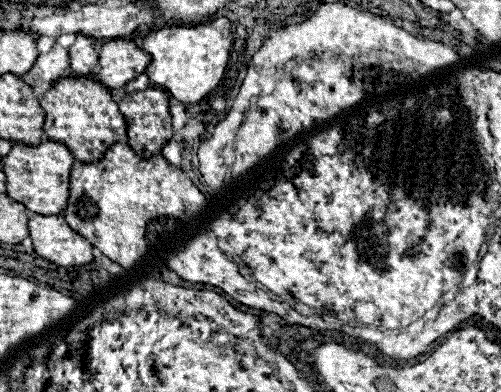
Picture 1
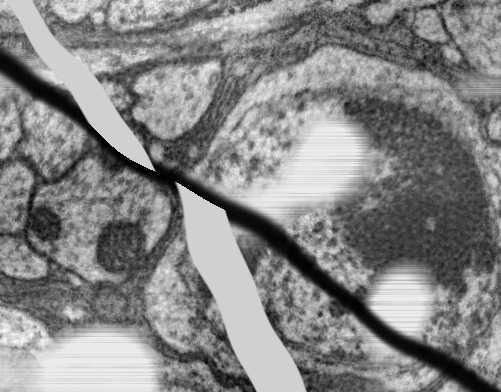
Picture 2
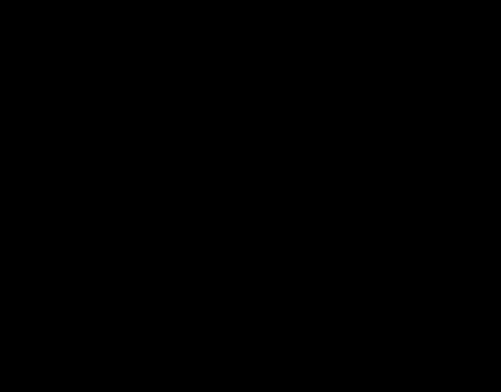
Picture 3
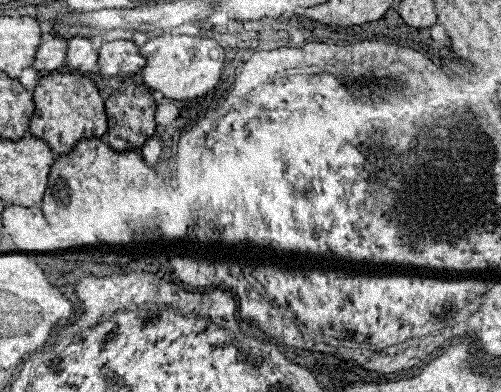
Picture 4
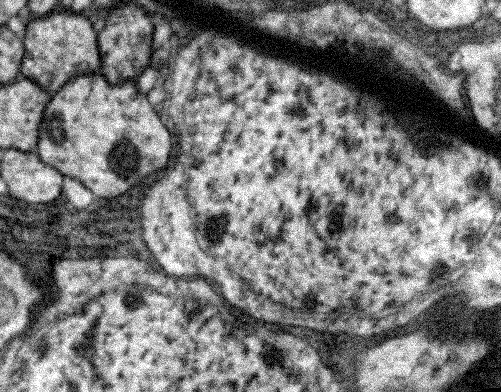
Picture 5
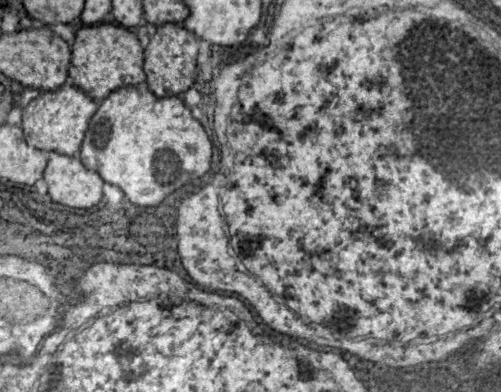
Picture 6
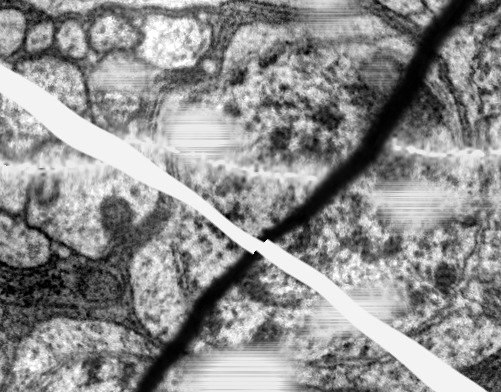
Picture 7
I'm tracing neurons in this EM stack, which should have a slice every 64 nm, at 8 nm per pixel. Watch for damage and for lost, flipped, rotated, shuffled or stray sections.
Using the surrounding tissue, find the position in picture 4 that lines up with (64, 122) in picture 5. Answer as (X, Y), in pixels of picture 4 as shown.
(69, 181)

